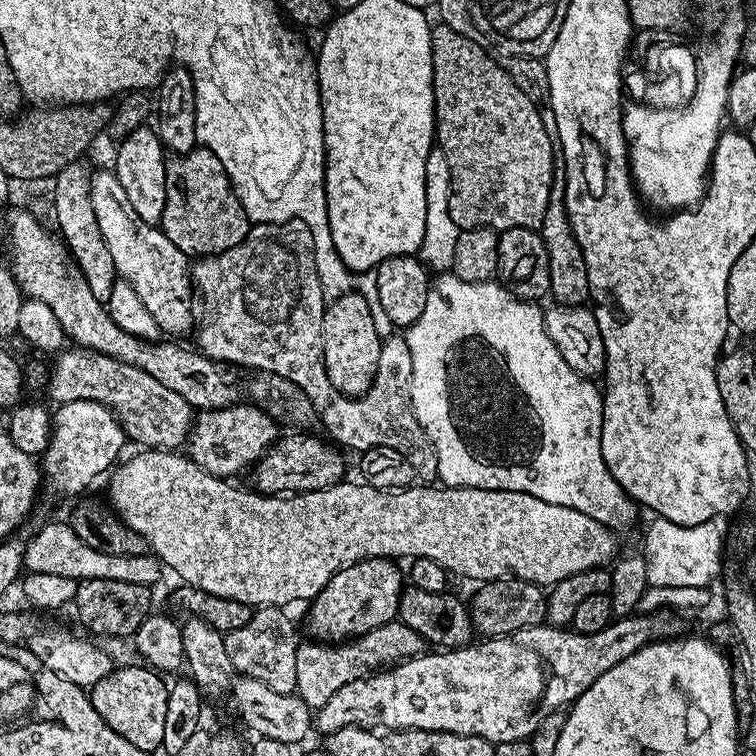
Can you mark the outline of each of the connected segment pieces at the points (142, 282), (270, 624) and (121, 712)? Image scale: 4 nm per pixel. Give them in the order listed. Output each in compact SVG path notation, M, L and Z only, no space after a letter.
M115 171L92 172L90 202L94 202L98 230L102 230L102 238L106 238L106 250L110 250L110 258L114 258L119 279L128 280L130 286L138 290L138 298L142 298L146 310L154 314L154 322L158 322L161 333L168 335L169 332L172 338L184 338L180 336L188 331L189 335L194 328L194 308L192 312L188 299L194 296L194 284L184 252L166 238L159 226L142 222L142 218L134 214L130 198L126 198L126 190L122 190Z
M276 606L257 607L252 613L250 622L246 622L246 626L242 626L242 630L234 630L225 635L224 645L233 669L240 676L249 676L252 679L257 679L258 682L265 683L266 686L277 691L278 694L290 695L296 691L296 649L298 647L298 639L296 640L296 628L292 625L291 618L284 612L287 611L281 610Z
M113 667L111 674L102 678L92 689L90 695L94 710L114 730L114 734L122 734L130 746L138 746L138 750L155 753L155 748L162 745L162 733L166 723L166 698L169 685L164 684L165 677L161 673L147 667Z

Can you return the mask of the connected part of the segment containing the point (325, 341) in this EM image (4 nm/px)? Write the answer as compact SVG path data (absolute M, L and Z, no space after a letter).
M353 290L335 297L325 307L320 321L320 335L324 350L324 365L326 374L334 386L343 396L364 396L376 377L378 358L382 335L376 329L376 320L372 317L373 305L359 290Z

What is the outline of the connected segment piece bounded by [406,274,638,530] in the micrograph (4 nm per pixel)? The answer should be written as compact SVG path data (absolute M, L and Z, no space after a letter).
M454 274L447 275L440 276L437 280L435 277L431 281L426 294L426 310L422 310L422 314L406 330L412 363L412 413L418 418L422 430L428 436L428 443L436 454L439 483L449 488L485 488L534 494L534 498L542 498L542 502L582 510L582 514L590 514L590 518L613 530L619 529L619 524L630 523L638 511L637 505L618 486L602 458L604 401L601 389L597 385L595 388L592 385L595 383L589 377L579 376L574 370L570 370L570 366L566 366L566 358L558 354L558 346L554 346L550 334L546 334L544 329L544 308L531 300L520 300L500 282L463 280Z

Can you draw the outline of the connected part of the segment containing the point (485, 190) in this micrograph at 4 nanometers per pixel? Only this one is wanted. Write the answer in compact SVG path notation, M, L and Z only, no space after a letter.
M437 23L432 30L432 65L434 66L434 74L432 75L432 85L434 86L434 106L436 107L436 140L438 146L446 154L446 162L450 166L450 174L452 175L452 193L450 194L450 218L454 218L457 229L466 228L490 228L497 233L506 231L510 227L526 227L539 229L544 224L546 218L546 210L548 203L552 197L554 181L552 175L557 175L558 164L552 161L552 148L554 152L554 138L550 134L546 134L546 126L542 126L542 118L540 117L540 108L533 100L526 98L526 94L522 94L520 84L507 67L504 68L479 44L479 39L463 36L454 30L450 30L443 24Z

